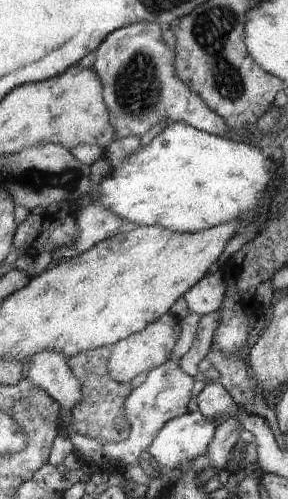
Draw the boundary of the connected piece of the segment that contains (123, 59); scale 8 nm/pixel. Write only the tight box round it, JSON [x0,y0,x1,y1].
[92,22,231,141]

